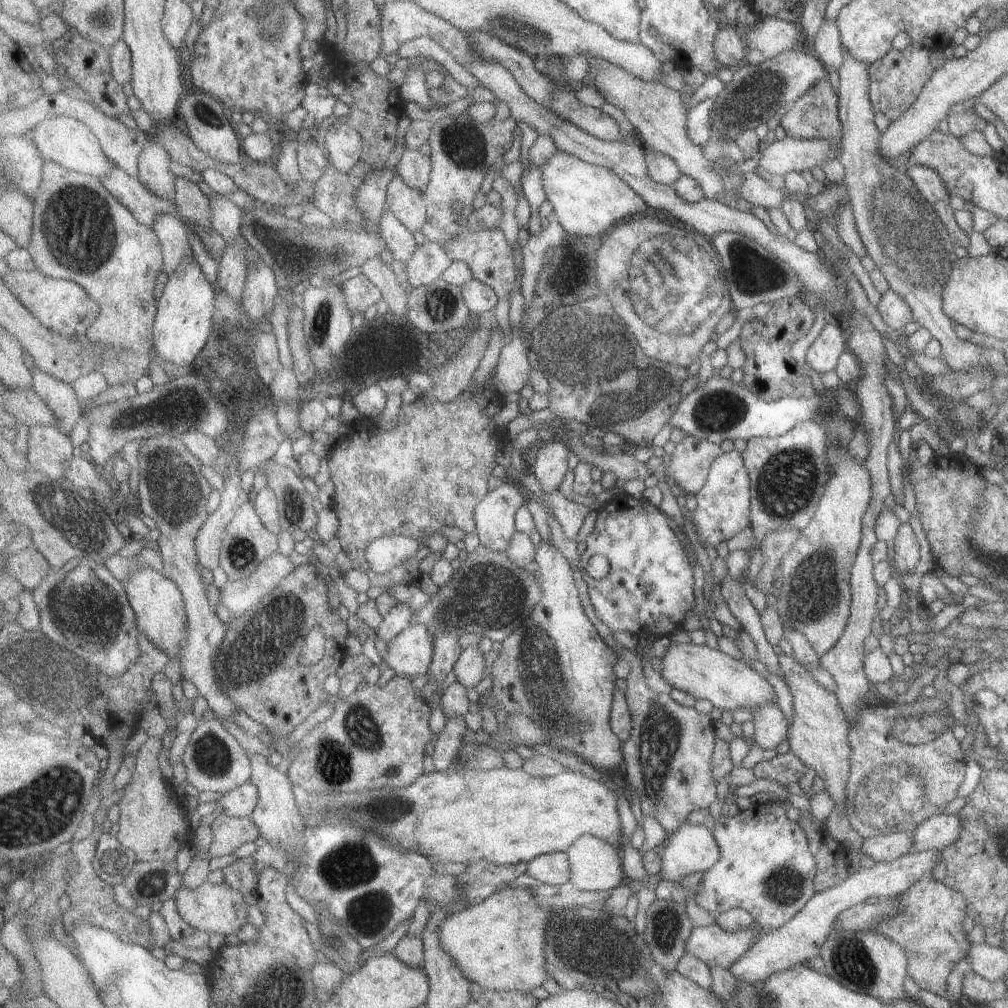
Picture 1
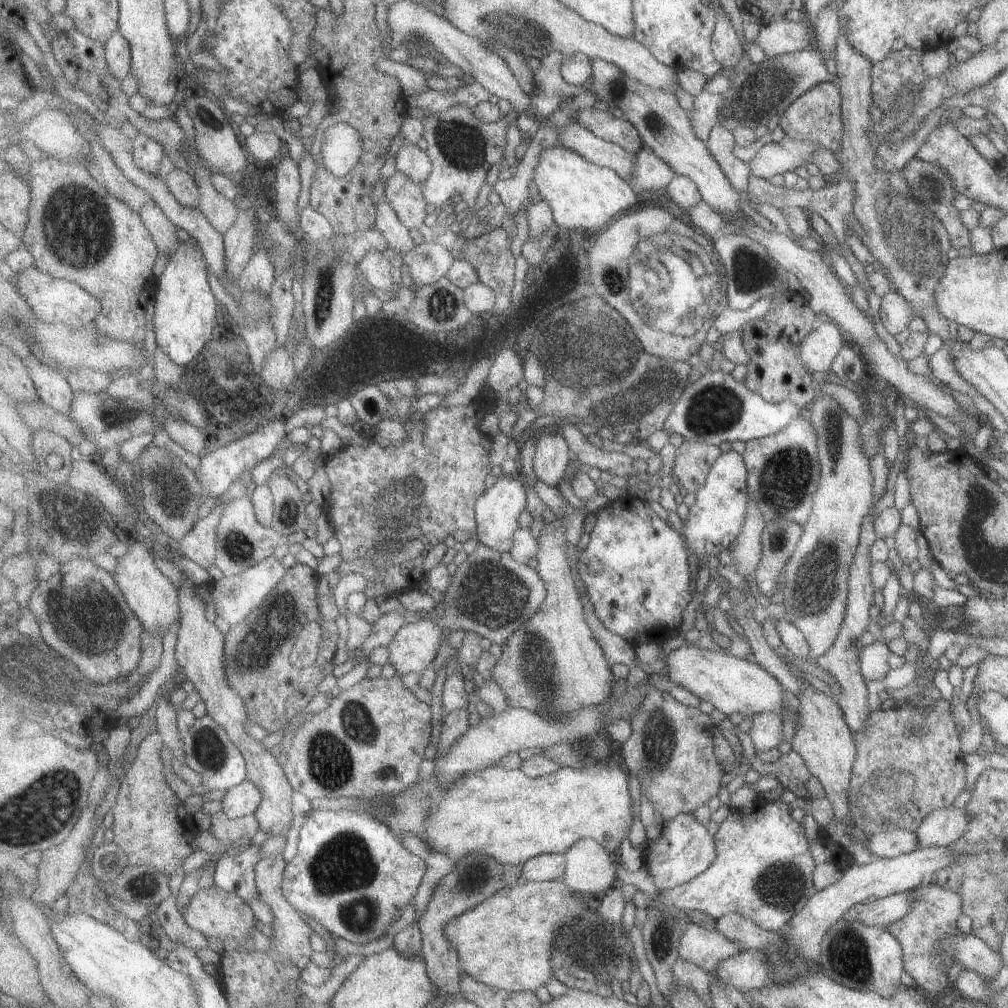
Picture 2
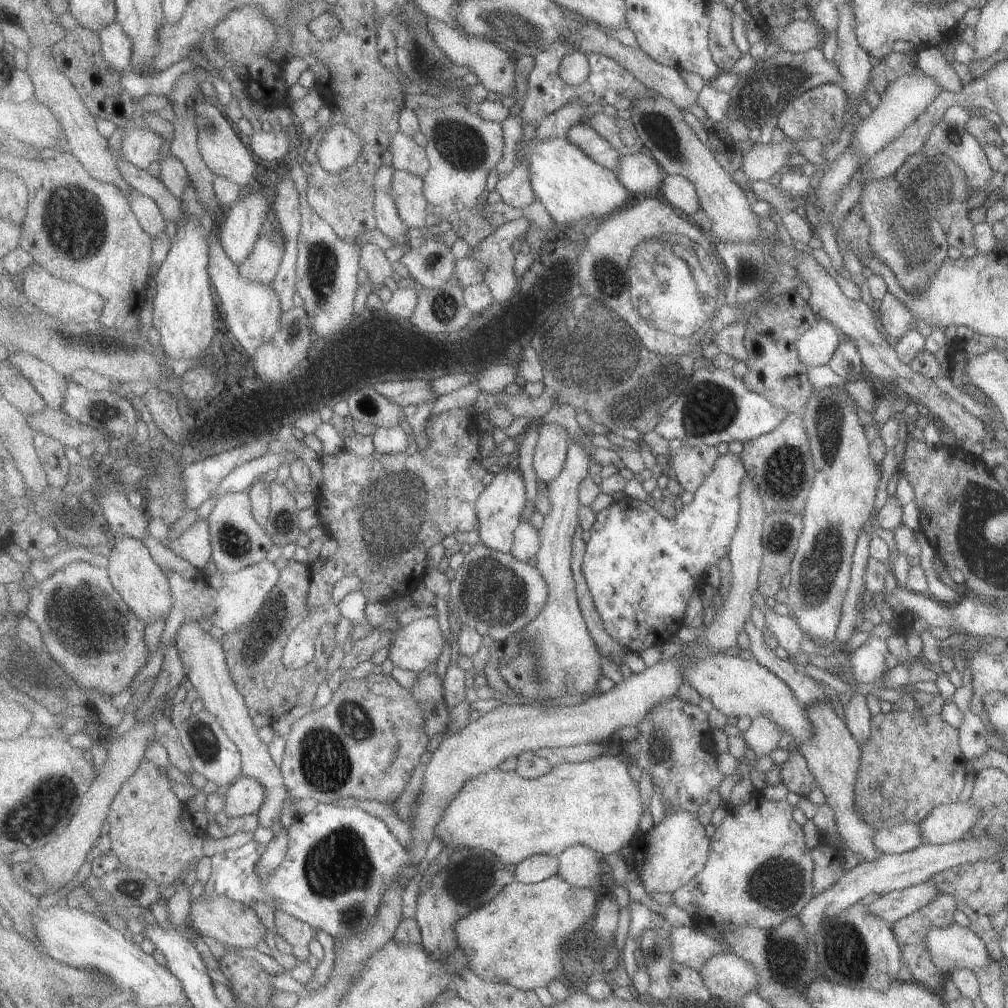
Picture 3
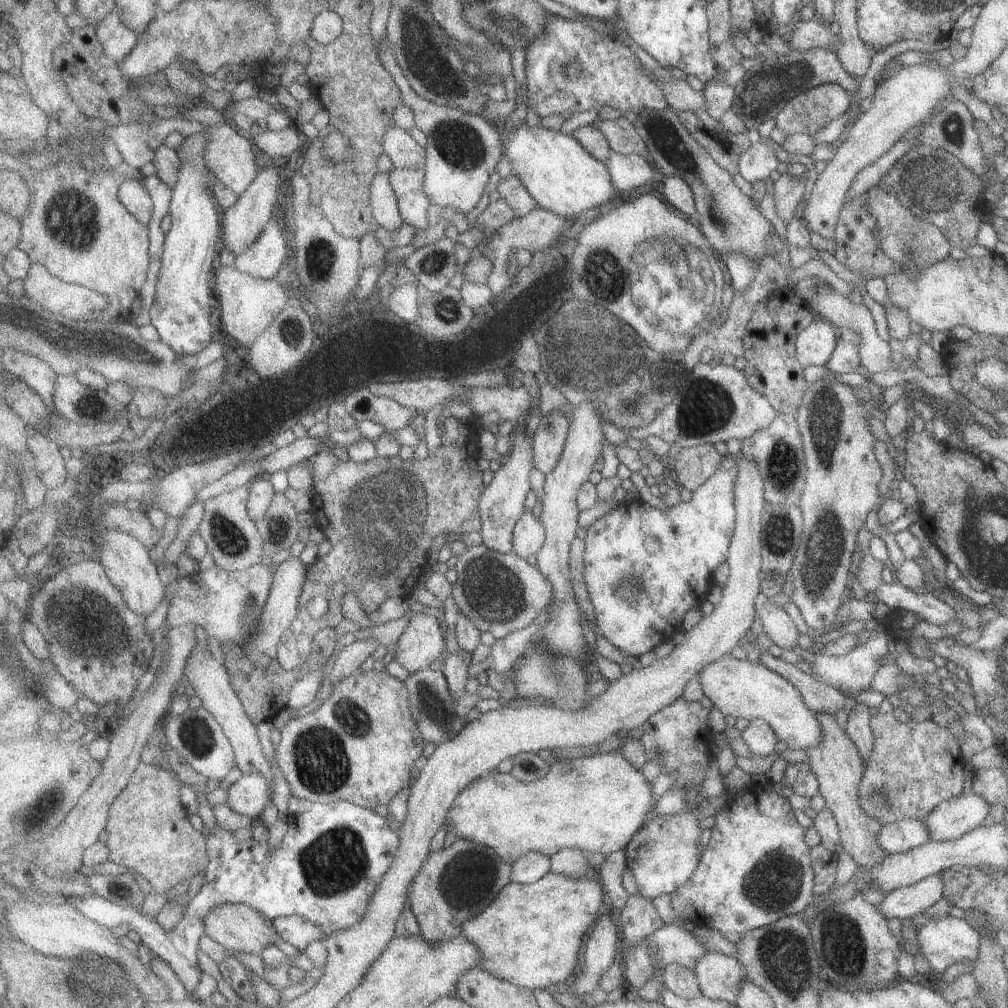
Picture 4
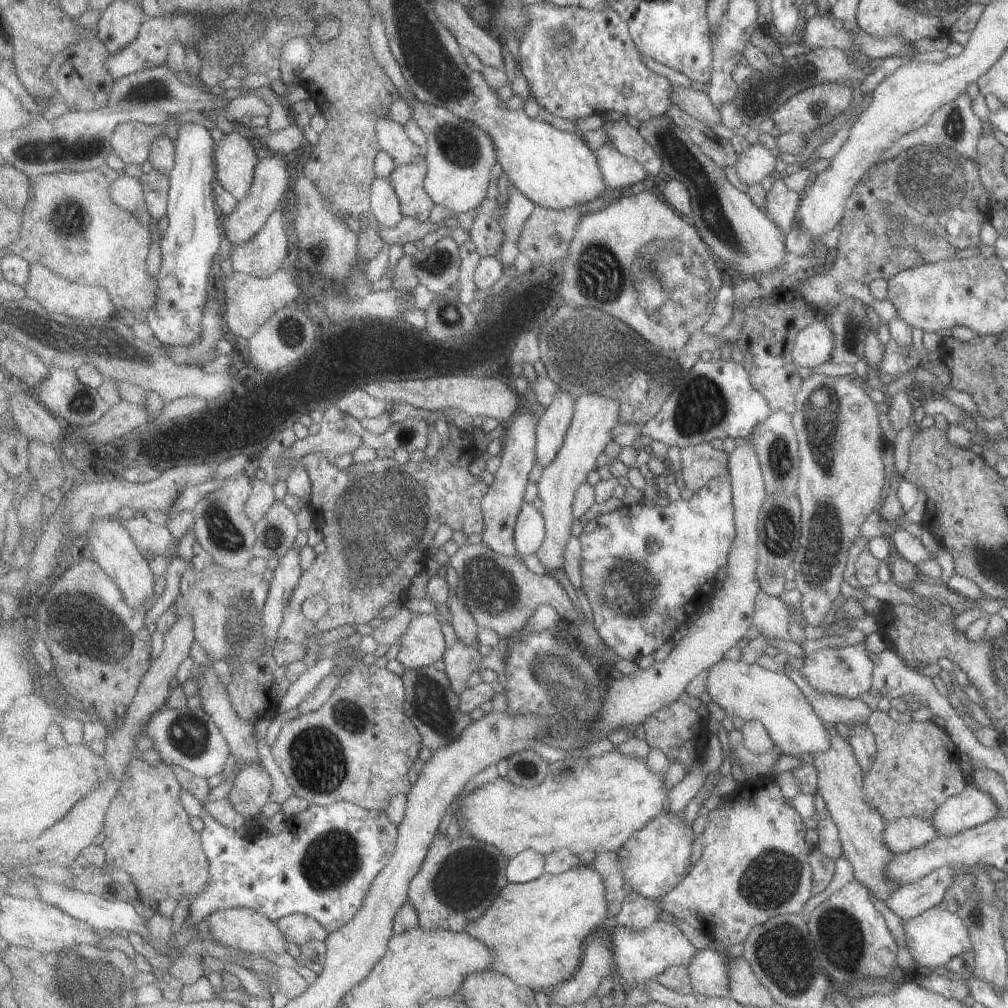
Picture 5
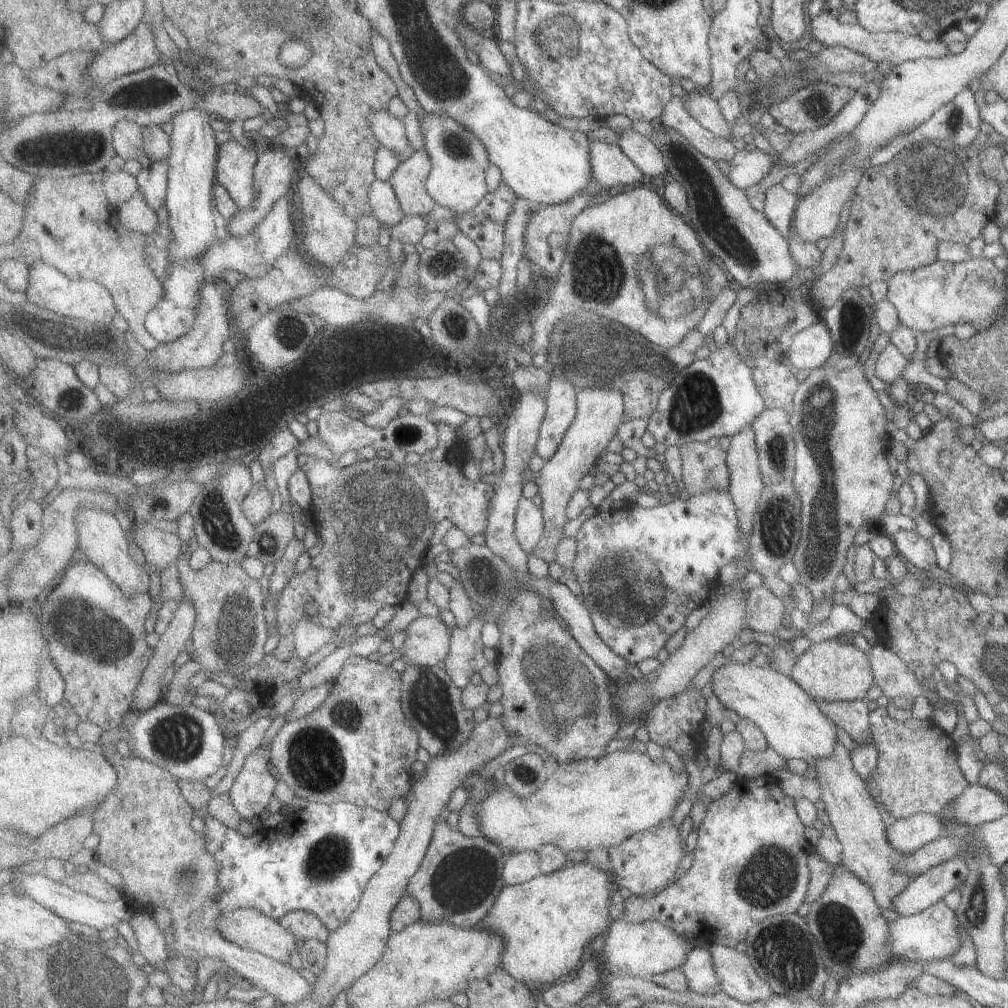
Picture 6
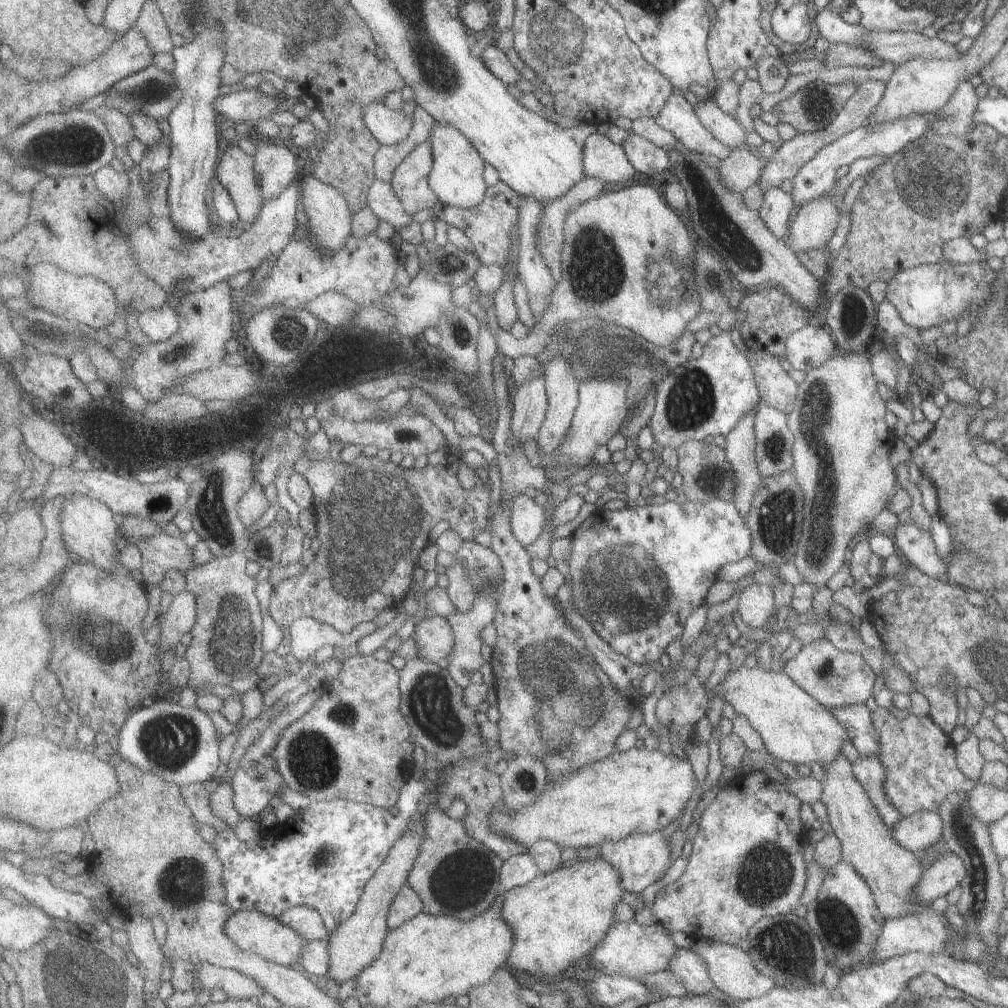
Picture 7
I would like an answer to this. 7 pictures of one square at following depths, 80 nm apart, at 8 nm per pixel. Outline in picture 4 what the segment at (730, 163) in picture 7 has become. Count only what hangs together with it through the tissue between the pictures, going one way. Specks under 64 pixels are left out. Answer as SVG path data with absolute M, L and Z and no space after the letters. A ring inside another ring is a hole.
M763 140L751 144L739 159L739 173L752 185L766 181L775 170L782 170L783 167L783 152Z

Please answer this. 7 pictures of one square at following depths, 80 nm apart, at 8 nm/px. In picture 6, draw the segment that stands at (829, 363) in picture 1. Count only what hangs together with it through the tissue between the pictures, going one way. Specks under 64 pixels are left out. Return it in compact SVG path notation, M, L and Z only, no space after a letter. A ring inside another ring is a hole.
M816 321L795 335L791 345L790 361L806 373L823 367L836 357L835 339L830 327Z

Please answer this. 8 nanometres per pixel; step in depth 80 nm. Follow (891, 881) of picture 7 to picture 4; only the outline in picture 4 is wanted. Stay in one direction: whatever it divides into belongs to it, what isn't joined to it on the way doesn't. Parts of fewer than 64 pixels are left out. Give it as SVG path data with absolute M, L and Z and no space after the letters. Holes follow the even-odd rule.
M819 713L817 716L822 726L822 741L815 748L804 750L808 757L807 762L817 775L820 793L826 798L826 807L837 819L843 850L851 856L857 867L871 869L875 863L886 858L887 852L877 843L878 832L883 824L865 814L859 804L858 786L865 770L863 758L858 753L858 747L839 726L835 715Z

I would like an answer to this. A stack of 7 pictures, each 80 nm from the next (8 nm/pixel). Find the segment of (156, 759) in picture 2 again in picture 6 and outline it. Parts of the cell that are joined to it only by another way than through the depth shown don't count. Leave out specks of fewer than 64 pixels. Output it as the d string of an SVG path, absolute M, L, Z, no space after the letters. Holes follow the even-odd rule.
M111 754L107 756L111 764L118 770L118 784L110 792L107 800L99 806L95 814L95 832L101 836L98 844L98 853L105 867L119 872L125 884L123 895L130 902L135 911L150 913L157 906L164 907L171 914L171 923L174 928L173 950L171 957L186 956L196 960L211 957L222 960L227 966L235 970L241 977L253 984L258 994L272 994L283 1002L283 1006L296 1005L299 1001L310 997L313 993L313 978L304 971L294 969L287 962L272 959L263 953L250 951L238 944L228 941L217 928L218 918L223 912L218 907L218 862L206 848L206 840L202 833L191 828L194 817L194 807L182 793L179 781L162 766L143 760L137 756L121 756Z

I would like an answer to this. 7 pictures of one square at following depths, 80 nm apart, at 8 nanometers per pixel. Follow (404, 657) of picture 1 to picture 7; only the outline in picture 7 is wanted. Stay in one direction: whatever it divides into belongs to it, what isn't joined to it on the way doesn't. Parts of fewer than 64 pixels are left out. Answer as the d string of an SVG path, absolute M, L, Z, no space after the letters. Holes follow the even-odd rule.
M443 615L425 618L415 623L412 634L417 657L430 663L448 658L455 646L455 635L449 619Z

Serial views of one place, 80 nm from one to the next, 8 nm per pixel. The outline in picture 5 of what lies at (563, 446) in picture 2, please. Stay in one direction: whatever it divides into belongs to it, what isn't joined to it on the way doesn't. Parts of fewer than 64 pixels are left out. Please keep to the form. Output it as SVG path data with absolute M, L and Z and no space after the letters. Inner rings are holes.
M560 388L555 393L554 403L546 409L538 420L536 464L543 469L553 464L566 441L574 417L576 399L569 391Z

